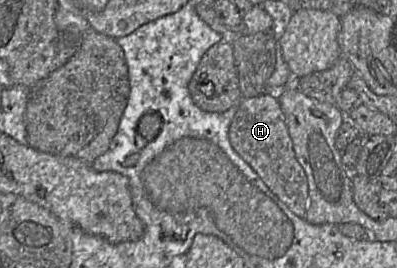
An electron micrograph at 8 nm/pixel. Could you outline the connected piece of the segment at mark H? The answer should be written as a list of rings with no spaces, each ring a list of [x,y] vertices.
[[[262,94],[242,99],[229,128],[229,139],[234,150],[259,175],[266,186],[300,218],[305,218],[308,206],[308,183],[306,174],[297,161],[289,135],[284,113],[276,94]]]

